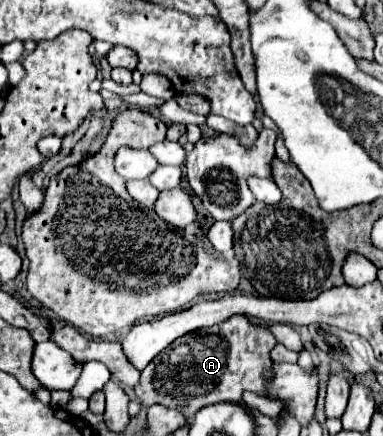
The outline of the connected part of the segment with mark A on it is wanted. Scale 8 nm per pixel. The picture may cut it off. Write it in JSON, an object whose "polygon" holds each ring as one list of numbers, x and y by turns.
{"polygon":[[233,315,219,325,197,329,173,341,169,349,161,351,141,371,141,383,135,387,135,393,145,407,159,403,183,411,187,419,193,419,205,405,241,401,243,389,265,395,263,381,269,375,269,351,275,343,275,337,267,329,253,327,245,315]]}

